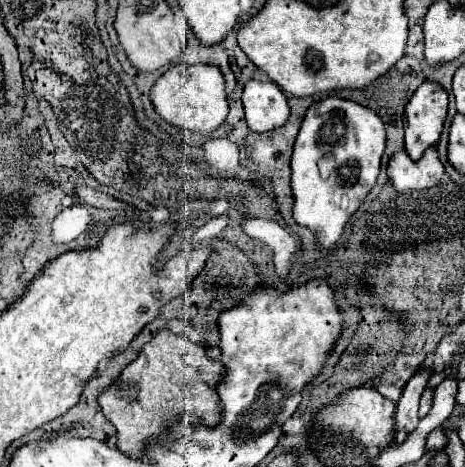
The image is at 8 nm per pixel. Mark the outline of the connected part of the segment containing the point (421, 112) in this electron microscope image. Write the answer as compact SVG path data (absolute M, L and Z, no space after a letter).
M422 82L406 104L406 152L416 162L430 146L436 146L448 114L448 94L440 84Z

